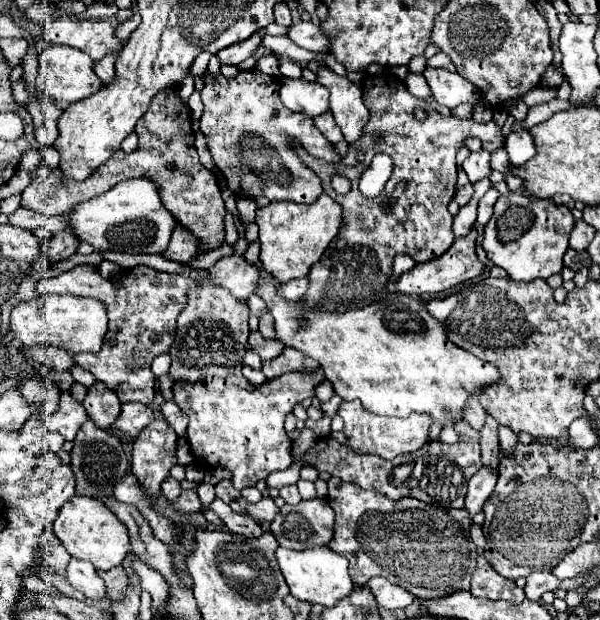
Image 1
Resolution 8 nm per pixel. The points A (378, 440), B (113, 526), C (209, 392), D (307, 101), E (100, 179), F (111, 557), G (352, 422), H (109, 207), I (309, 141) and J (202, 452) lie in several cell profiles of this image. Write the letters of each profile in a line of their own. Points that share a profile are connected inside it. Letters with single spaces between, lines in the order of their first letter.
A G
B F
C J
D
E
H
I

